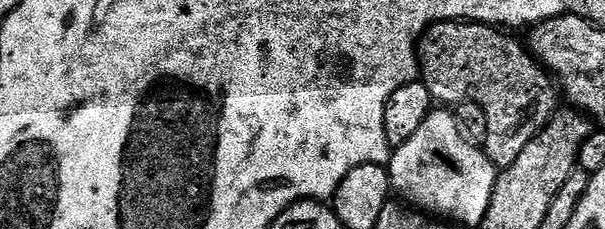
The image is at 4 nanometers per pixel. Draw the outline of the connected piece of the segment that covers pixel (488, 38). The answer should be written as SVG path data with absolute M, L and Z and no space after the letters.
M443 20L428 37L429 45L423 48L424 71L425 68L429 71L428 79L438 89L466 92L470 101L480 103L484 109L484 123L489 123L492 155L501 162L525 149L545 129L559 108L550 69L513 36L516 35L491 24Z

